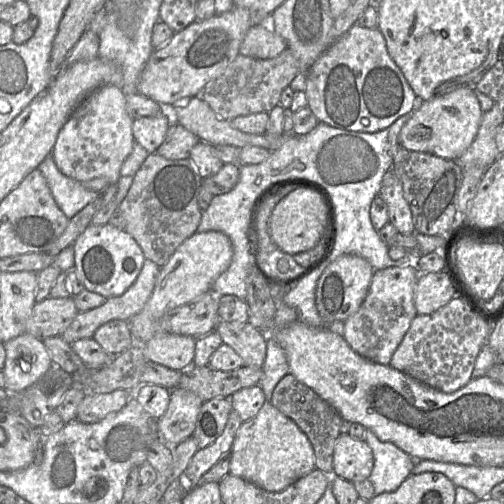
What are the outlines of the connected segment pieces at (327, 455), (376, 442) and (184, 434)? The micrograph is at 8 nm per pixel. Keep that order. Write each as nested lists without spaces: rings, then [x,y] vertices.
[[[290,372],[286,374],[276,385],[270,399],[276,409],[292,419],[298,427],[307,435],[315,454],[315,468],[323,471],[330,477],[333,473],[333,453],[342,418],[339,413],[325,400],[323,400],[310,387],[300,382]]]
[[[370,429],[365,430],[364,440],[373,452],[374,466],[369,480],[374,487],[375,495],[397,490],[402,482],[411,475],[416,460],[393,443],[381,441]]]
[[[177,387],[164,415],[156,420],[155,430],[166,446],[174,447],[193,436],[203,400],[193,392]]]

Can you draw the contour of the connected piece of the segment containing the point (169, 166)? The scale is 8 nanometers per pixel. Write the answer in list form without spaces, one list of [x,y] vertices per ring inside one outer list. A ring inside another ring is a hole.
[[[156,152],[149,154],[140,169],[133,177],[129,191],[119,205],[125,219],[125,231],[129,233],[141,247],[145,258],[162,267],[175,250],[189,237],[197,232],[202,218],[199,207],[199,191],[202,177],[191,159],[169,160]]]

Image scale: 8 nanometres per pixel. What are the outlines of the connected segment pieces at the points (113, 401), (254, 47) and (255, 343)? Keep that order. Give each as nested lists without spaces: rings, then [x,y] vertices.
[[[123,389],[86,395],[78,406],[77,420],[83,423],[99,422],[109,413],[121,410],[129,401],[129,396],[129,392]]]
[[[268,21],[249,28],[239,52],[247,57],[272,59],[279,56],[286,48],[286,41],[270,27]]]
[[[219,320],[215,331],[223,343],[232,347],[245,365],[262,368],[267,351],[267,335],[255,328],[249,321]]]

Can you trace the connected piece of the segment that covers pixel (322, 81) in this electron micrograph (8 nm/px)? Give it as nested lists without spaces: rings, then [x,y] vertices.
[[[354,24],[337,39],[306,72],[307,106],[319,122],[355,132],[375,133],[392,125],[399,117],[412,113],[419,99],[400,68],[390,57],[386,40],[379,28]]]

